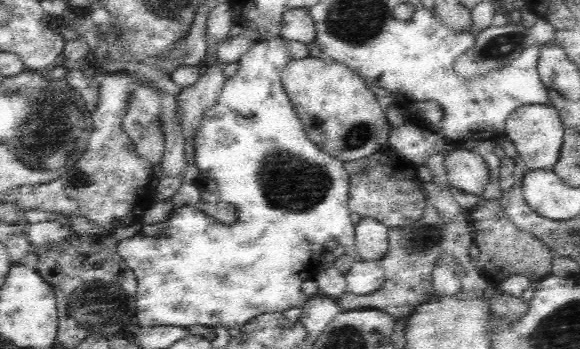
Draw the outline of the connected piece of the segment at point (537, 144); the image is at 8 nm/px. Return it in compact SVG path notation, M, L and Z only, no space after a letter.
M526 104L508 115L504 136L515 145L528 169L548 169L558 161L563 144L563 122L552 104Z

